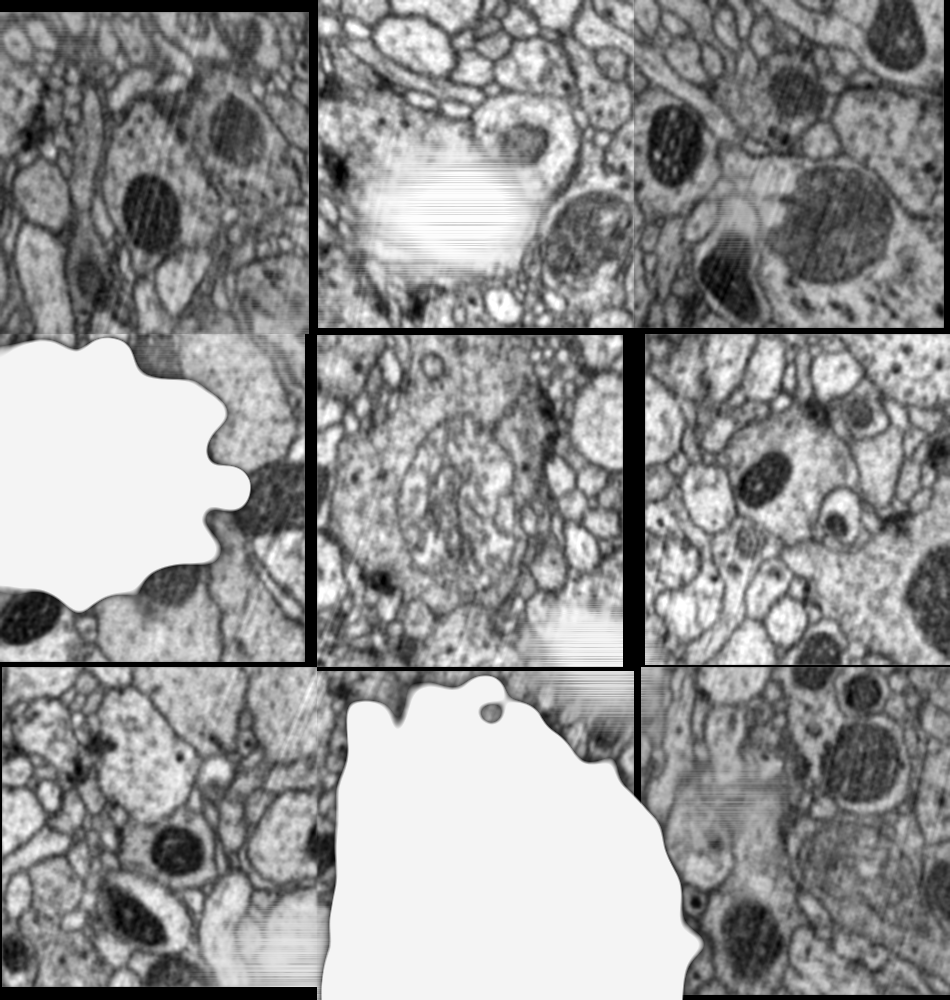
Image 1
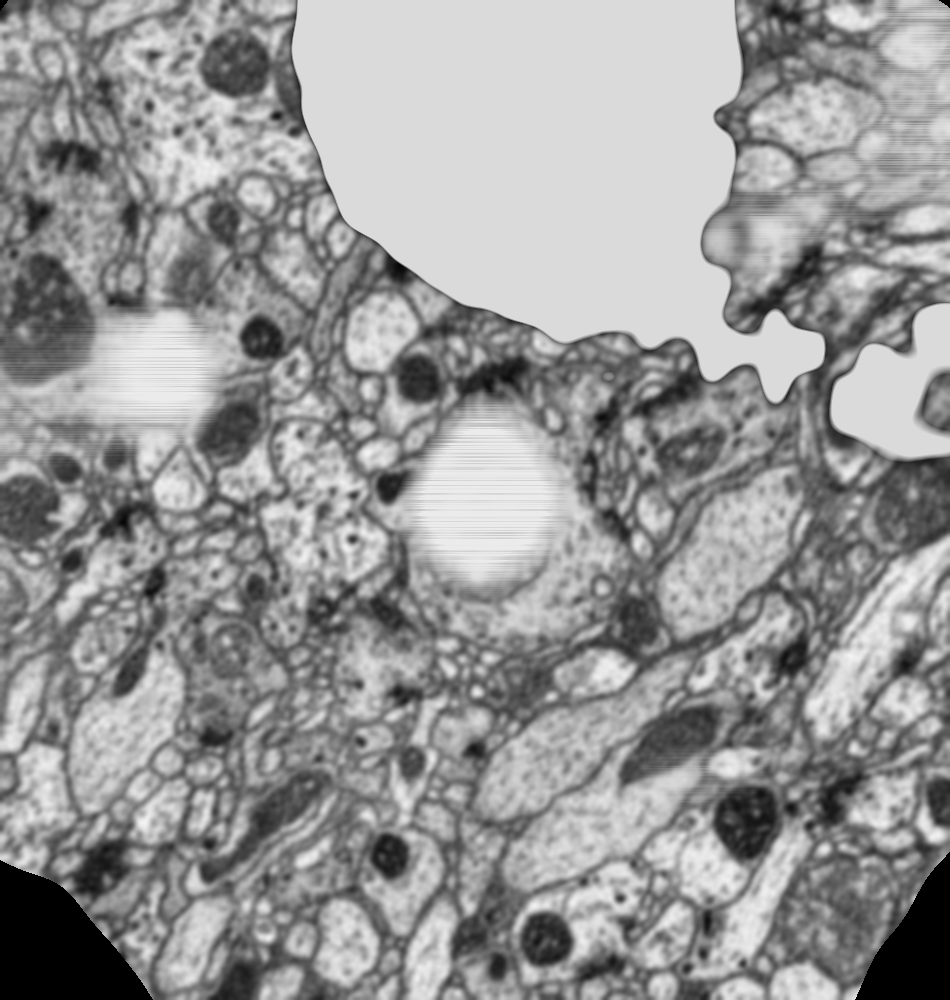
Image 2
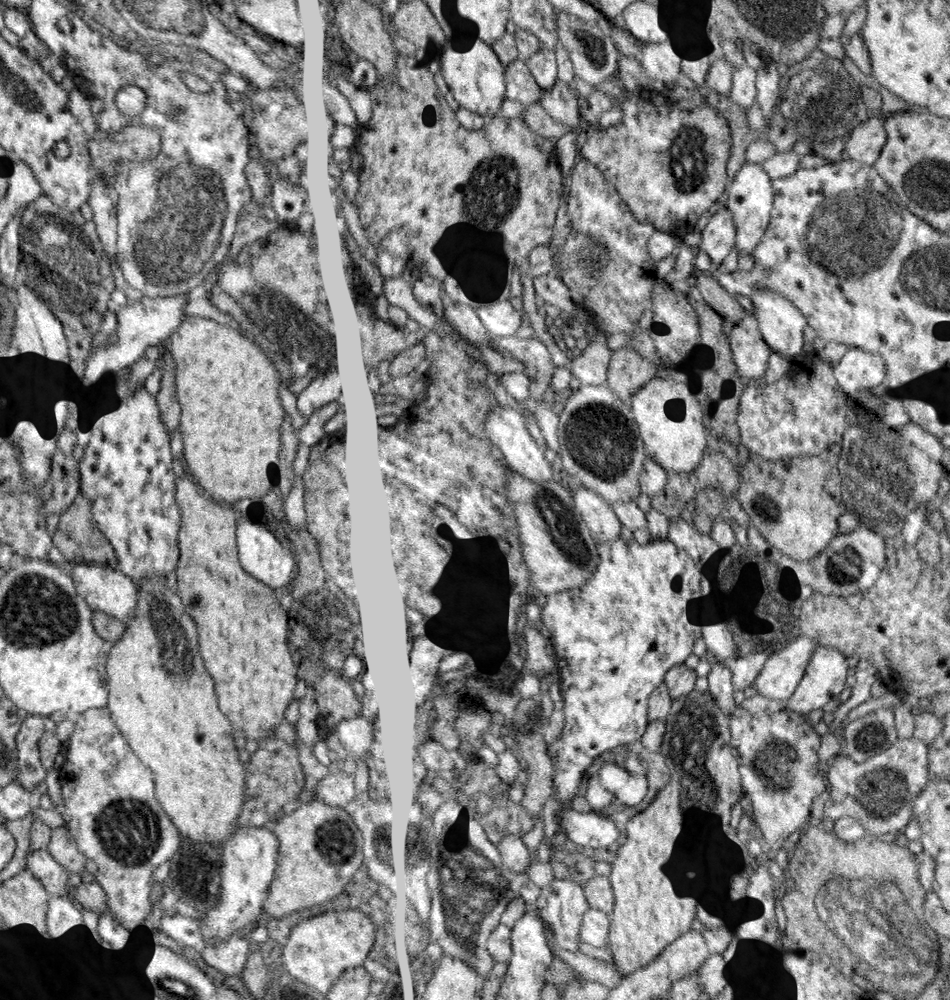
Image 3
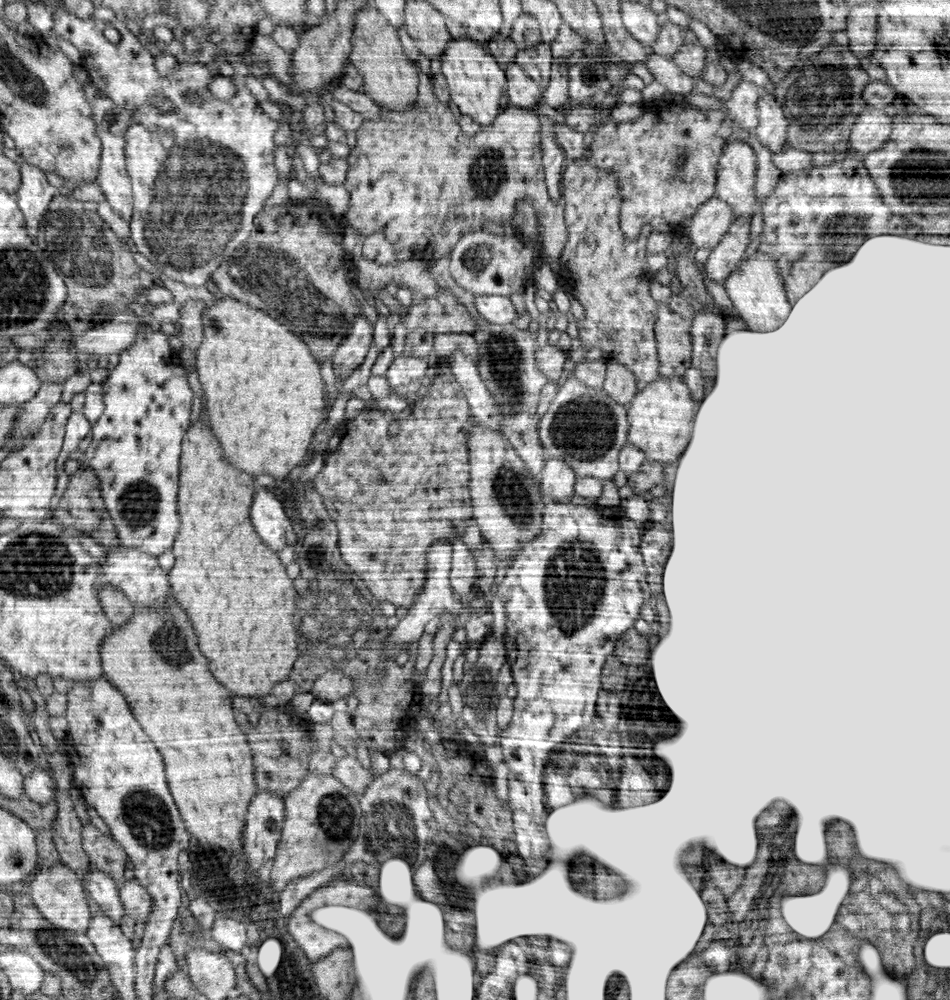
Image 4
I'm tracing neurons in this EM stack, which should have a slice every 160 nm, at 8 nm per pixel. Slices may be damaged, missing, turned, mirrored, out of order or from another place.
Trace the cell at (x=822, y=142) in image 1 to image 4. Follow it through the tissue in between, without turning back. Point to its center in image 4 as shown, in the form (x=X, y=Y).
(x=874, y=128)

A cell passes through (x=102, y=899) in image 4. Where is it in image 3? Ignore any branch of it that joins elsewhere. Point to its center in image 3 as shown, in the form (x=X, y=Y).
(x=40, y=863)

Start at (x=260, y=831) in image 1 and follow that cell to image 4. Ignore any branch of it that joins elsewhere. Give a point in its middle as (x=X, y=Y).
(x=325, y=816)

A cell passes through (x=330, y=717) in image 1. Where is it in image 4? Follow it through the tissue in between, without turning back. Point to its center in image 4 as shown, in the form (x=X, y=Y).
(x=236, y=589)

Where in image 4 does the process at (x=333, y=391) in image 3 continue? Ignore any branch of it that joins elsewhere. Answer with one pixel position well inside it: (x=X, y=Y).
(x=350, y=355)

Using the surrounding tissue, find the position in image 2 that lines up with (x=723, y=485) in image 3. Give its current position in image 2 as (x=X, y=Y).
(x=310, y=349)

